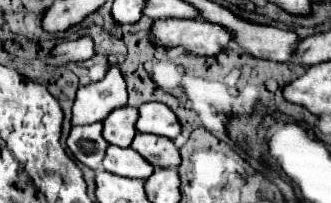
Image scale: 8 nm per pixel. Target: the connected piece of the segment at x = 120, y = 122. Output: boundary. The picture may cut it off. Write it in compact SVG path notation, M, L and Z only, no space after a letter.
M123 106L113 110L107 120L103 120L103 136L111 144L119 146L131 146L131 140L135 136L135 122L139 118L139 110L133 106Z

